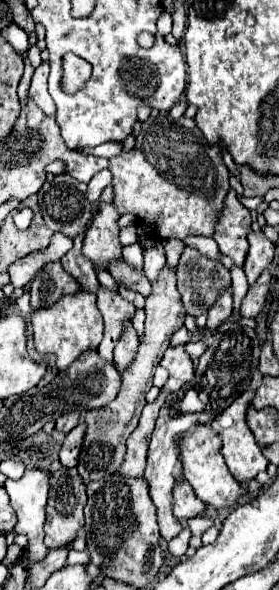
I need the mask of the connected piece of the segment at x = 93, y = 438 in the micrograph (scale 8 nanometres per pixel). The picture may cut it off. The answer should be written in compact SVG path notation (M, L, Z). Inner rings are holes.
M168 267L162 269L158 281L152 285L152 295L146 299L146 333L144 339L140 341L138 347L138 355L134 359L134 363L124 371L122 375L122 387L118 397L94 411L86 413L86 439L80 451L80 461L78 461L78 473L84 479L84 483L90 481L100 481L104 475L116 473L120 469L120 463L124 459L126 453L126 439L128 435L136 429L142 407L146 405L144 395L150 391L152 387L152 377L154 377L154 369L160 363L164 351L168 349L170 337L174 335L174 331L178 331L184 325L184 309L180 303L180 293L176 289L176 273Z

